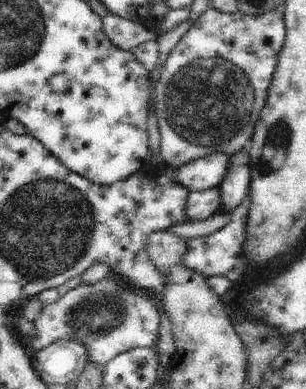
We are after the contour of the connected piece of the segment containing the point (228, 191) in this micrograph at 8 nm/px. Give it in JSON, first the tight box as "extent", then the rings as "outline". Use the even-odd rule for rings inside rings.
{"extent":[219,149,251,212],"outline":[[[243,149],[230,155],[229,165],[220,183],[222,207],[219,212],[233,212],[239,209],[250,193],[251,183],[250,155]]]}

